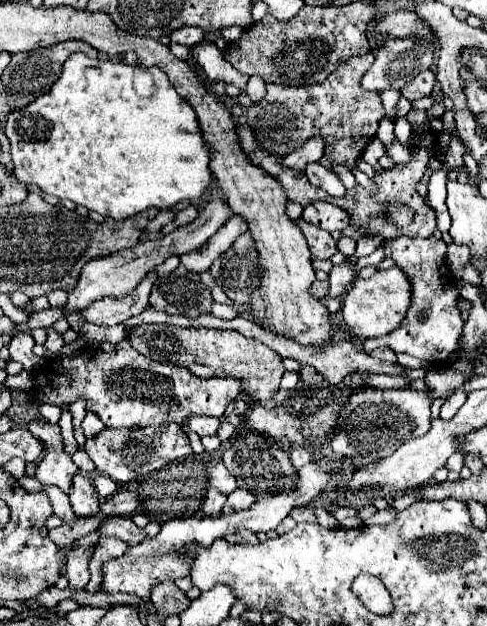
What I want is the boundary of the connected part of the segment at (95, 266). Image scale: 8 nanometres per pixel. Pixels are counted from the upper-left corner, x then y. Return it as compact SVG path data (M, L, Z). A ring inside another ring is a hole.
M211 198L203 210L199 212L199 216L185 224L185 226L179 226L175 228L171 234L165 234L163 238L157 238L157 240L149 240L149 242L139 242L135 244L133 248L123 248L123 250L117 250L109 256L103 256L103 258L93 258L89 260L81 274L79 274L79 280L75 284L75 288L69 292L69 298L67 298L67 304L65 306L57 306L57 308L49 308L49 310L43 310L43 312L33 312L31 314L31 320L23 326L17 326L17 332L29 332L33 328L49 328L53 326L57 320L61 318L67 318L69 314L73 312L81 312L85 310L89 304L93 304L95 300L101 300L101 298L125 298L129 292L133 292L139 282L155 270L155 266L163 264L169 256L177 254L187 254L191 250L197 250L199 246L203 246L229 218L233 216L233 210L227 206L225 200L221 198Z

